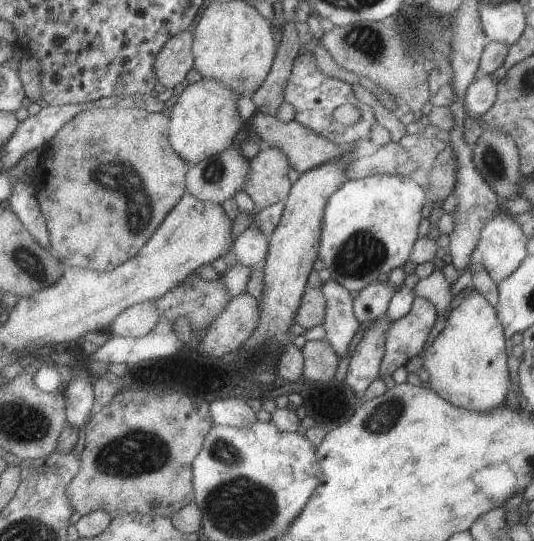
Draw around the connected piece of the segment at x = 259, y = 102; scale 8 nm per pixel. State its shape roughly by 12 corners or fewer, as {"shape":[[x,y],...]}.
{"shape":[[284,23],[270,71],[249,95],[256,110],[275,116],[284,101],[293,59],[303,40]]}

